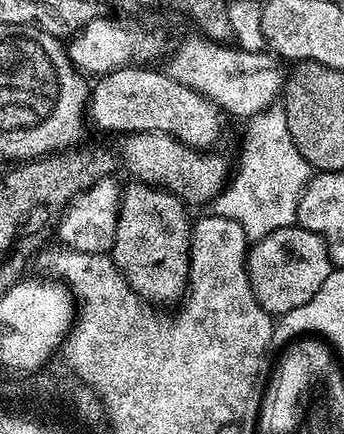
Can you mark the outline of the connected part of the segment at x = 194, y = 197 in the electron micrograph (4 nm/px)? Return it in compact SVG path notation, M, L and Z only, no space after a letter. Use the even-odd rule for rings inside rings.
M130 132L122 140L125 141L119 147L119 155L124 171L129 171L133 180L165 188L180 196L189 206L208 205L225 187L231 172L230 165L228 168L224 158L216 156L216 151L189 148L162 132Z

